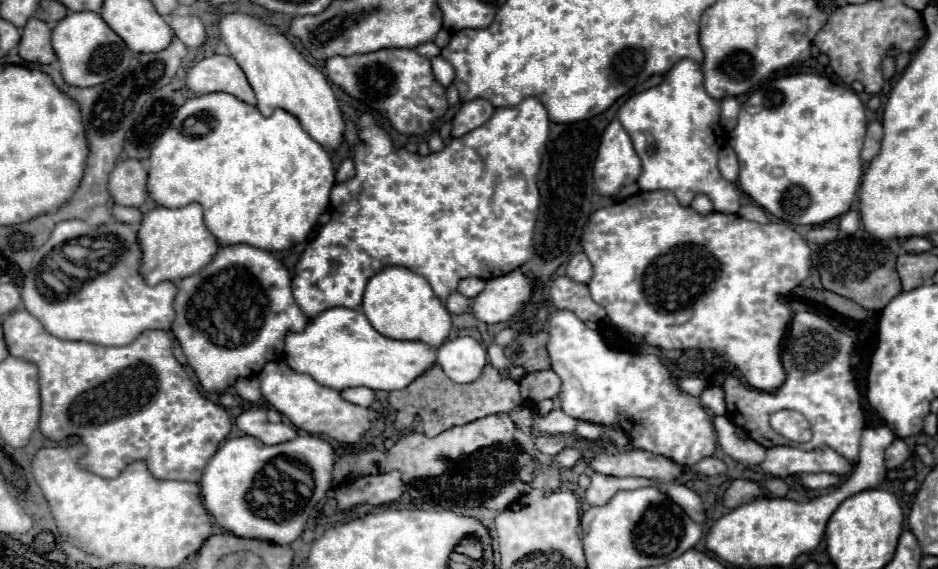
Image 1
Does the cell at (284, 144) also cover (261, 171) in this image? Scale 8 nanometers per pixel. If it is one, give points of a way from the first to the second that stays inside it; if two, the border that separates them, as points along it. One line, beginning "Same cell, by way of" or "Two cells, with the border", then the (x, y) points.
Same cell, by way of (276, 162)

